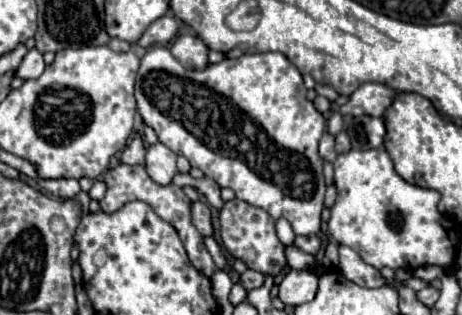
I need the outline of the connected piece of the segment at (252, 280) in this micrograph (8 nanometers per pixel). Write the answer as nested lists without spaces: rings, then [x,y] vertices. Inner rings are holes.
[[[247,268],[247,270],[241,274],[241,284],[243,284],[247,290],[261,288],[263,282],[265,282],[265,274],[261,274],[261,272],[257,272],[257,270]]]

